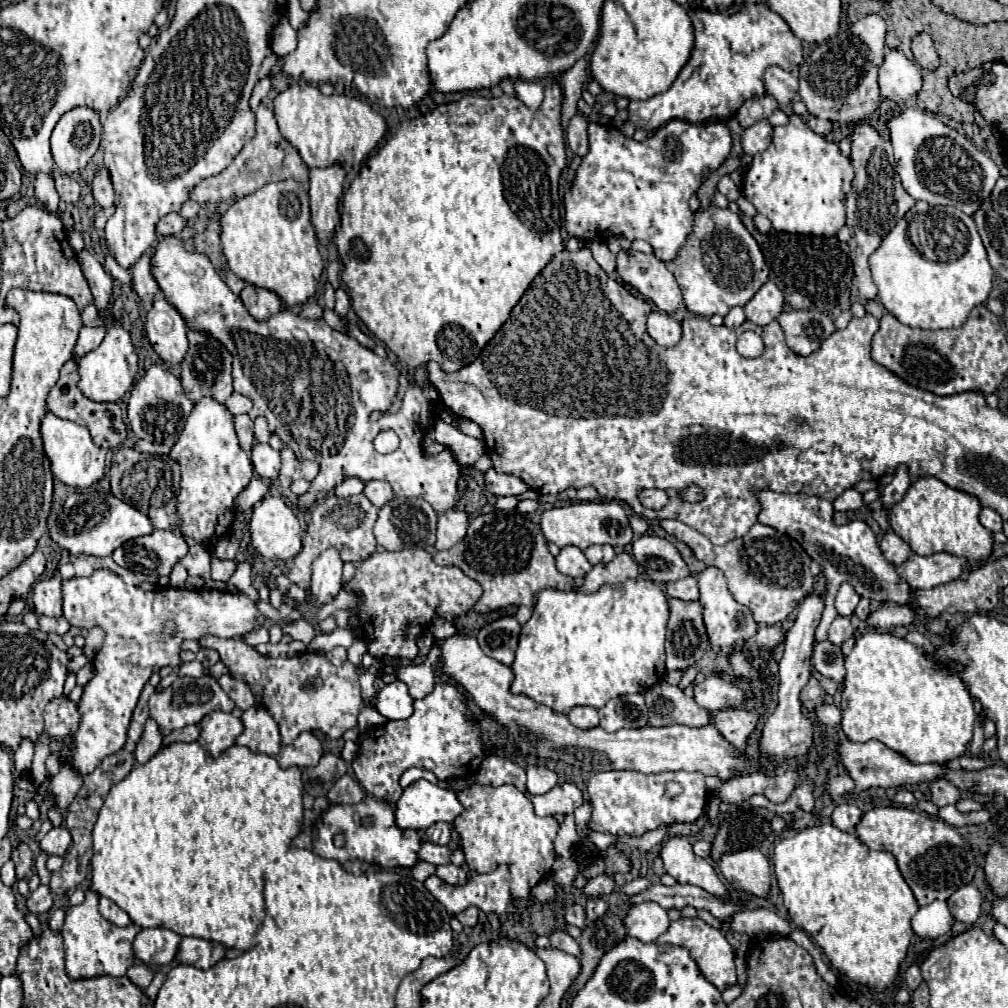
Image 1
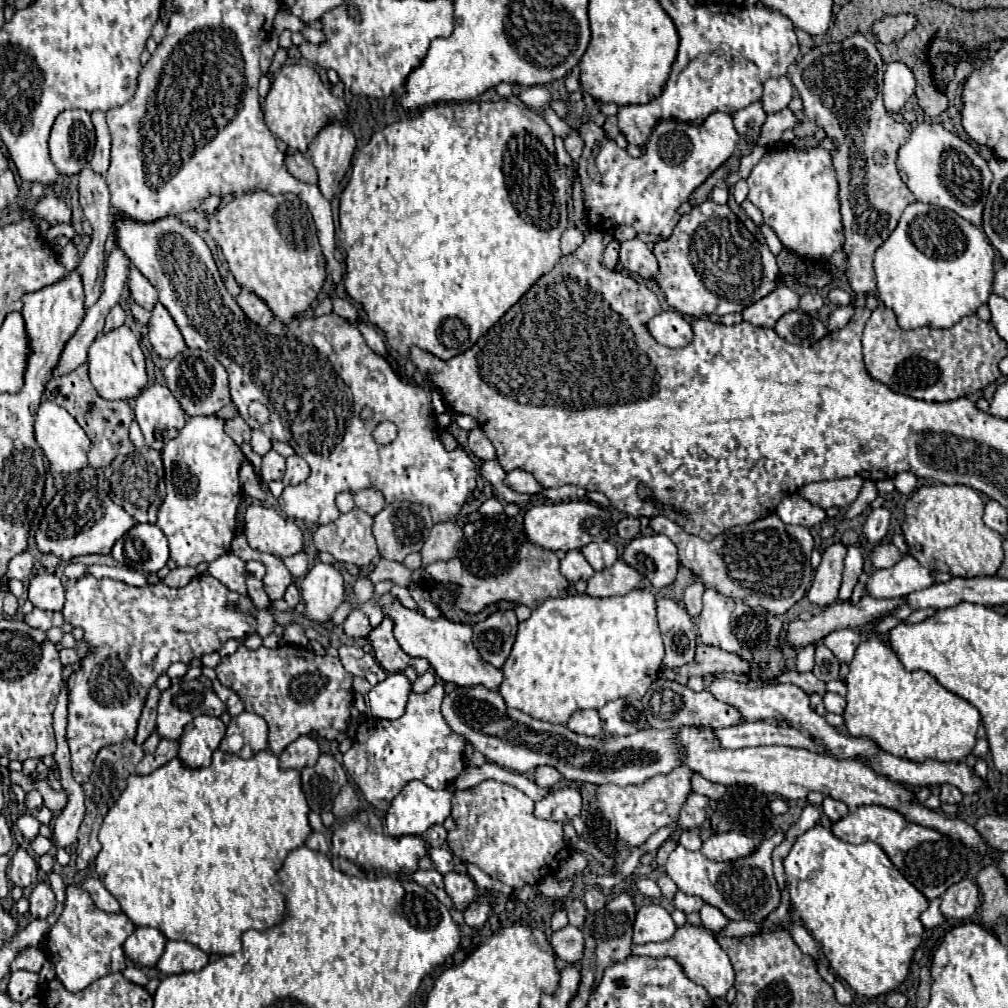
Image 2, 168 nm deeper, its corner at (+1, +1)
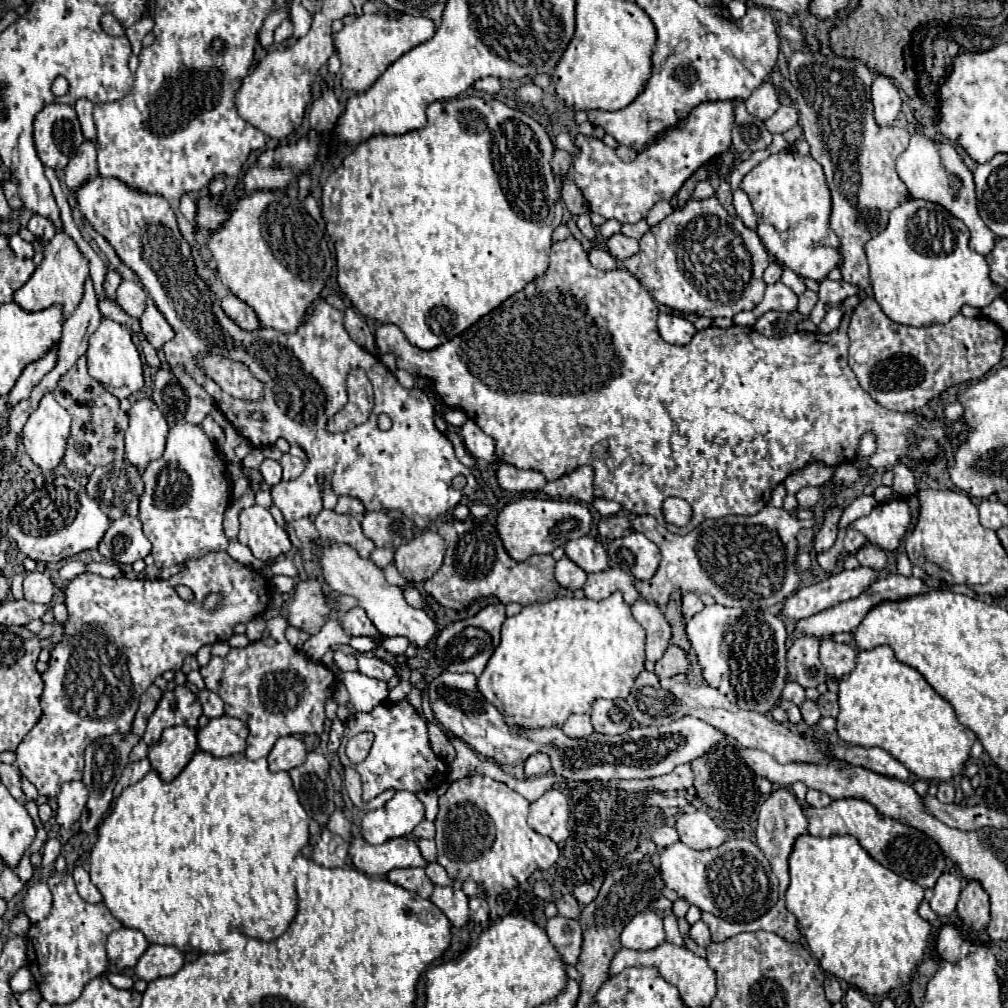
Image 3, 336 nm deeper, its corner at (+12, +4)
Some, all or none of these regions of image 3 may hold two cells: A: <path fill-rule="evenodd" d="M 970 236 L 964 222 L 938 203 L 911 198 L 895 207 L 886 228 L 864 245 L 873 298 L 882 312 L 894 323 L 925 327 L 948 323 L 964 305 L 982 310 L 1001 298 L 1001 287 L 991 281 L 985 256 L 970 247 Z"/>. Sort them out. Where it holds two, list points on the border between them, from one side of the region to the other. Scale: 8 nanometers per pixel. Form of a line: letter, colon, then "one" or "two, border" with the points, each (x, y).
A: one

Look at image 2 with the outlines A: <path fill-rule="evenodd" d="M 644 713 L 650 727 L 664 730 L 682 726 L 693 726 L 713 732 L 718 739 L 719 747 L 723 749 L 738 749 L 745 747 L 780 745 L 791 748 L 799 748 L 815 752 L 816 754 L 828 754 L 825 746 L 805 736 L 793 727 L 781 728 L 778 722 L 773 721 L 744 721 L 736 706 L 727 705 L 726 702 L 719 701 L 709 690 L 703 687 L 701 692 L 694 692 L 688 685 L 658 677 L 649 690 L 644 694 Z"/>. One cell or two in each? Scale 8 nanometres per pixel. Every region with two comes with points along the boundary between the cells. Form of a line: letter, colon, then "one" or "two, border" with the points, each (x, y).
A: two, border (743, 721), (727, 727), (705, 725), (698, 727)

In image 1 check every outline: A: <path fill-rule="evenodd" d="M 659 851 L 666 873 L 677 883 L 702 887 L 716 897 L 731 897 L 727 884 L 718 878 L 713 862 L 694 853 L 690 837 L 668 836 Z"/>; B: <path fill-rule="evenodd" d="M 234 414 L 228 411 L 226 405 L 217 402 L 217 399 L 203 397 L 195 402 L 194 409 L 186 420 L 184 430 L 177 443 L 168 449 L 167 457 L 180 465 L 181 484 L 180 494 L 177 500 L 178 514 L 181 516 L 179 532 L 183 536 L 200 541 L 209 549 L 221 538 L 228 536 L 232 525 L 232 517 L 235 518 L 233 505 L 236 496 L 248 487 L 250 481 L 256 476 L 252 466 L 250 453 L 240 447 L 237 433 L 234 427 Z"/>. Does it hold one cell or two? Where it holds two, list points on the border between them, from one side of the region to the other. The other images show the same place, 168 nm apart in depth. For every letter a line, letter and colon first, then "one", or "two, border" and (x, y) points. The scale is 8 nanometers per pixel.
A: one
B: one

